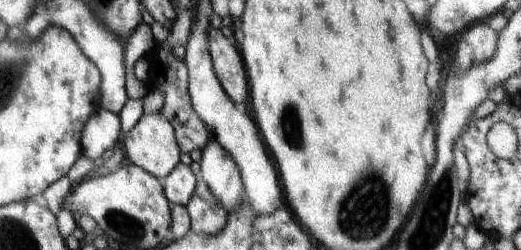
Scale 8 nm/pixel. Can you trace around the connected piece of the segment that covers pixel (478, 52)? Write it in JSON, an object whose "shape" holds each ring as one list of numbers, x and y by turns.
{"shape":[[475,23,465,30,463,41,473,51,473,64,488,62,494,55,498,46,499,34,486,23]]}

